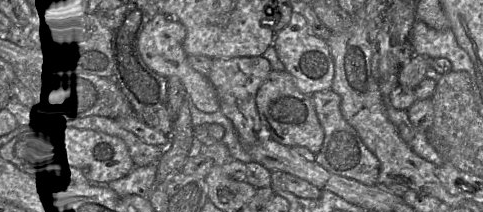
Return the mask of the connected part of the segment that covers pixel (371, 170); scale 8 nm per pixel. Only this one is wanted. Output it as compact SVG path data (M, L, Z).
M329 89L315 92L311 98L324 130L324 141L320 151L316 154L315 161L331 173L354 179L365 185L376 185L380 173L380 161L343 117L340 109L340 96Z

